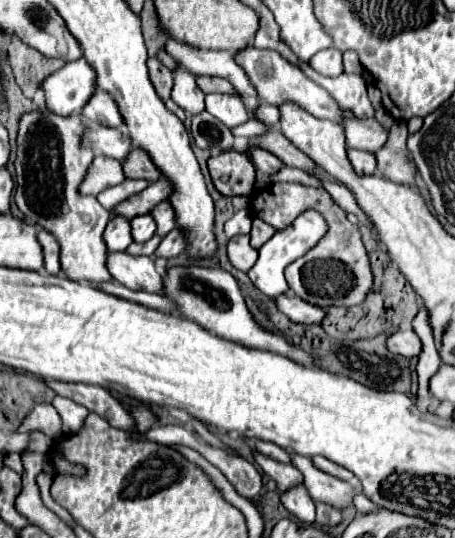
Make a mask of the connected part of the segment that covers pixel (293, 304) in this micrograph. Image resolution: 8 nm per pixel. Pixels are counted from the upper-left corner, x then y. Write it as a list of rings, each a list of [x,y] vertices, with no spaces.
[[[282,294],[276,298],[276,306],[296,324],[322,324],[326,316],[326,312],[320,306],[312,306],[298,296],[288,298]]]

